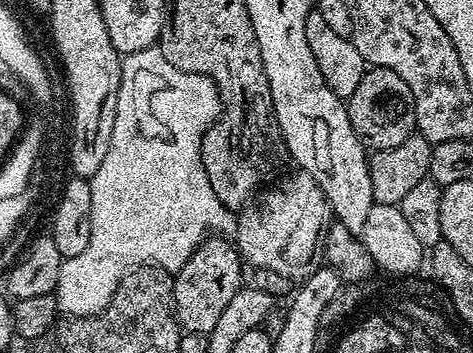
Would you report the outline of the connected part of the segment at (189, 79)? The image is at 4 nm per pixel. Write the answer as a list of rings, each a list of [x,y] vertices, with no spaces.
[[[154,46],[152,48],[148,48],[147,50],[139,50],[138,52],[130,52],[128,55],[124,57],[121,61],[121,81],[119,82],[119,98],[117,99],[117,105],[115,106],[115,130],[111,130],[111,146],[107,150],[107,158],[103,158],[103,166],[99,166],[99,170],[95,170],[95,174],[93,175],[93,179],[89,181],[89,189],[91,190],[91,218],[89,221],[91,222],[91,238],[87,242],[87,250],[83,250],[83,254],[75,254],[75,258],[64,258],[61,261],[61,269],[59,270],[59,282],[57,283],[56,290],[56,298],[57,298],[57,306],[58,309],[62,313],[66,312],[66,317],[76,318],[78,316],[94,316],[97,312],[101,312],[106,306],[107,302],[111,302],[111,298],[115,294],[115,290],[119,286],[119,282],[124,278],[125,273],[136,269],[138,266],[149,266],[155,268],[162,268],[163,271],[175,274],[179,271],[180,268],[185,265],[187,262],[187,258],[191,258],[191,254],[193,251],[201,245],[201,243],[206,239],[207,234],[212,233],[214,230],[221,230],[217,228],[225,228],[234,223],[235,216],[230,209],[223,207],[223,205],[219,202],[219,198],[215,198],[215,190],[211,190],[211,182],[207,178],[207,170],[203,166],[203,162],[201,161],[201,137],[205,135],[206,130],[209,128],[210,124],[216,122],[218,116],[222,115],[223,109],[221,106],[221,95],[219,94],[219,90],[215,86],[215,82],[211,78],[207,78],[203,74],[199,74],[198,72],[188,72],[187,70],[179,70],[175,66],[171,66],[171,62],[167,62],[167,58],[163,58],[163,54],[161,53],[160,47]]]

